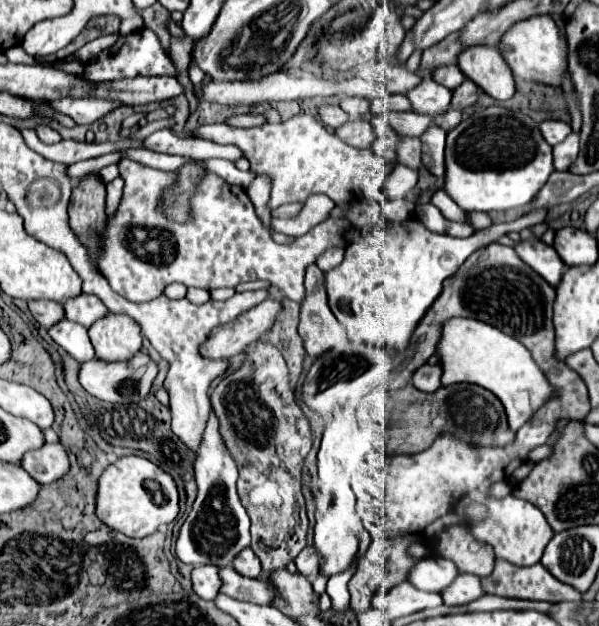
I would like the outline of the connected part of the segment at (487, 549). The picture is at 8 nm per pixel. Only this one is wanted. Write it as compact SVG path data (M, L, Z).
M449 527L439 535L437 553L451 559L461 573L473 573L477 577L491 575L495 567L493 547L475 541L461 527Z

